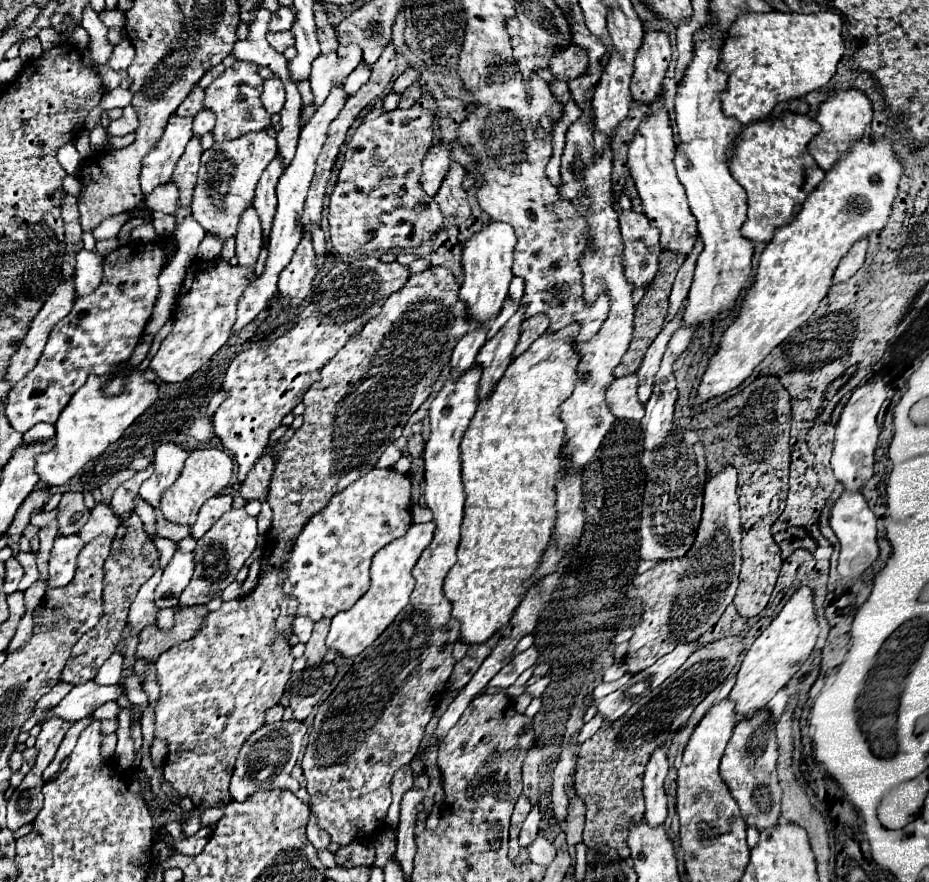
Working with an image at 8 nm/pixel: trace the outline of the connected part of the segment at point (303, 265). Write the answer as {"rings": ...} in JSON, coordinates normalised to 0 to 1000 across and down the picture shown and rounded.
{"rings":[[[330,263],[322,274],[315,295],[300,311],[300,331],[307,338],[309,347],[318,349],[335,333],[335,320],[339,311],[341,311],[341,299],[339,299],[337,270]]]}

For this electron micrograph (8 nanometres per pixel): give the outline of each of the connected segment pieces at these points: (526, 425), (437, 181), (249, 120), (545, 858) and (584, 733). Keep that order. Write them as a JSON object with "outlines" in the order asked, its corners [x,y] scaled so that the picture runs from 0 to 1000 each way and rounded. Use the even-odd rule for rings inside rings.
{"outlines":[[[[612,367],[608,372],[604,372],[602,376],[589,376],[584,381],[580,381],[580,385],[576,385],[561,404],[552,406],[548,417],[544,420],[544,424],[539,426],[539,431],[533,435],[529,449],[524,449],[524,454],[516,454],[513,467],[505,481],[505,485],[501,488],[498,497],[496,497],[496,524],[498,524],[498,553],[501,553],[501,585],[498,585],[498,594],[496,594],[496,615],[492,621],[492,639],[483,646],[483,651],[479,653],[479,662],[477,662],[477,673],[479,678],[488,685],[488,698],[496,705],[496,726],[503,730],[518,730],[522,728],[531,717],[535,717],[541,707],[546,707],[550,703],[550,696],[554,694],[554,689],[559,687],[565,667],[561,667],[563,658],[574,651],[576,642],[582,635],[584,624],[591,619],[591,610],[593,610],[593,601],[597,594],[597,549],[602,544],[602,506],[606,501],[606,478],[602,474],[602,460],[606,454],[610,454],[617,444],[617,435],[621,429],[621,410],[623,410],[623,401],[619,399],[619,381],[623,376],[623,367]]],[[[468,163],[462,168],[460,177],[455,179],[455,200],[453,200],[453,213],[455,218],[460,218],[462,222],[468,222],[468,218],[475,211],[475,204],[479,202],[481,193],[483,193],[483,168]]],[[[257,68],[251,75],[242,77],[242,82],[221,100],[221,120],[234,129],[234,141],[229,145],[231,161],[251,159],[272,147],[287,147],[292,136],[281,118],[283,88],[279,86],[279,73]]],[[[576,950],[569,961],[569,973],[576,977],[576,980],[584,980],[584,982],[591,982],[597,973],[597,961],[591,952],[582,952],[582,950]]],[[[640,810],[634,819],[630,819],[628,825],[625,825],[625,830],[623,830],[623,844],[630,841],[630,839],[634,839],[634,837],[645,828],[647,819],[649,819],[649,816],[645,816],[645,810]]]]}

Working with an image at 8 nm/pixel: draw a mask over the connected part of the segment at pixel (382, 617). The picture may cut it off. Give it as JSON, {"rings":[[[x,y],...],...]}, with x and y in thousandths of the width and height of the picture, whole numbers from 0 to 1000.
{"rings":[[[445,594],[440,603],[434,610],[423,612],[421,617],[412,619],[399,637],[399,667],[391,673],[391,678],[371,694],[365,694],[356,703],[354,719],[350,723],[352,735],[363,737],[367,744],[386,744],[397,730],[408,723],[408,719],[425,703],[425,698],[438,687],[440,676],[447,664],[447,655],[442,653],[442,646],[451,633],[451,628],[457,624],[457,619],[464,615],[468,603],[468,594]]]}

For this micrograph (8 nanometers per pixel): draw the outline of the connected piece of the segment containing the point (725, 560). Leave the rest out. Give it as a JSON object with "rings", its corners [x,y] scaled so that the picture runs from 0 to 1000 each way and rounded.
{"rings":[[[780,528],[759,549],[757,587],[748,617],[735,635],[714,635],[705,644],[688,651],[679,673],[692,683],[690,705],[681,712],[675,737],[675,760],[686,764],[701,755],[707,746],[722,739],[733,726],[748,726],[765,712],[778,692],[787,685],[798,644],[798,594],[793,569],[793,535]]]}

